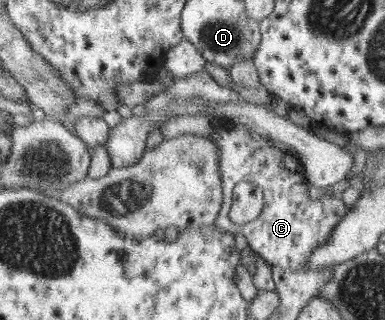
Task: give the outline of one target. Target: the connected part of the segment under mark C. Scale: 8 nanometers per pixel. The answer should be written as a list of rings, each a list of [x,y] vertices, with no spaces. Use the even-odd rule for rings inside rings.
[[[221,124],[218,133],[210,135],[221,150],[223,205],[216,227],[233,235],[240,232],[252,250],[271,266],[304,269],[314,251],[332,238],[334,228],[339,226],[349,208],[340,197],[333,195],[311,200],[305,165],[298,157],[286,151],[283,145],[270,141],[268,137],[250,133],[249,130],[246,124]],[[242,181],[258,184],[264,190],[265,198],[260,217],[246,225],[235,224],[230,216],[234,189]]]

